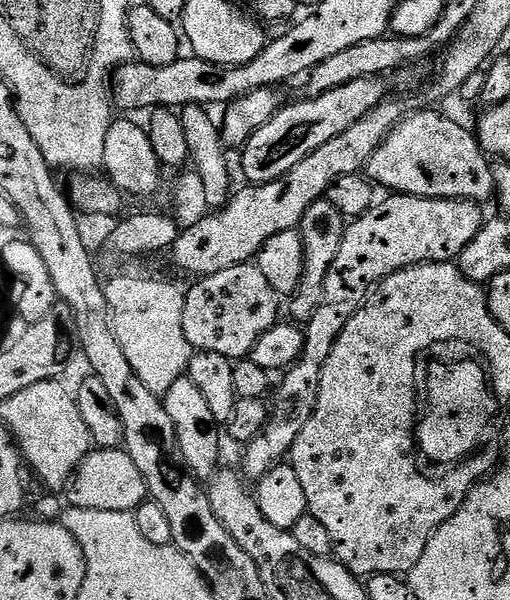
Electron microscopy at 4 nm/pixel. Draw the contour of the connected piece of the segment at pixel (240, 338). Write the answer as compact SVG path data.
M258 264L228 267L226 271L217 271L217 275L198 278L194 284L186 290L183 312L185 339L189 339L192 350L216 352L230 359L246 358L257 339L280 320L281 298L269 287Z

